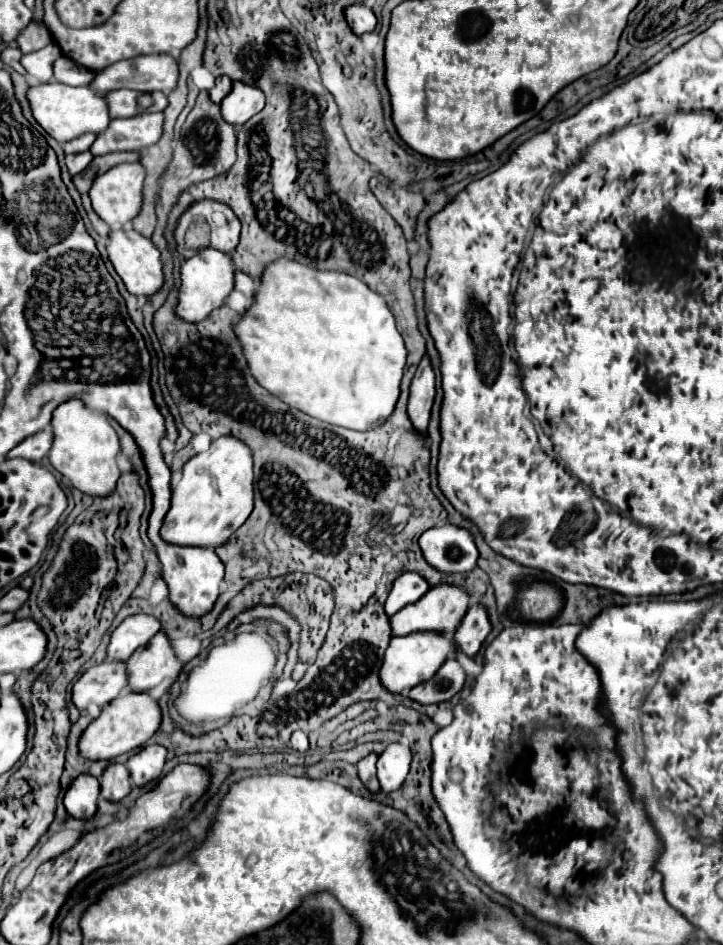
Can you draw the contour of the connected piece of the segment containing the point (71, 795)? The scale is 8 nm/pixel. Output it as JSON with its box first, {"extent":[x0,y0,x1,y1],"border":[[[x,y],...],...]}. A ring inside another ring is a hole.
{"extent":[64,774,100,820],"border":[[[80,774],[72,780],[64,794],[64,806],[70,816],[78,820],[88,820],[96,812],[96,800],[100,794],[100,784],[90,774]]]}

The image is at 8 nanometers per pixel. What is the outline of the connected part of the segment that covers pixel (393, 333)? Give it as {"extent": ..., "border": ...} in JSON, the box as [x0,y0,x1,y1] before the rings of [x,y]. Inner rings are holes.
{"extent":[236,258,406,432],"border":[[[278,258],[260,280],[254,306],[236,324],[254,378],[288,406],[334,426],[366,432],[382,426],[396,408],[406,366],[406,344],[380,294],[342,272],[320,272]]]}

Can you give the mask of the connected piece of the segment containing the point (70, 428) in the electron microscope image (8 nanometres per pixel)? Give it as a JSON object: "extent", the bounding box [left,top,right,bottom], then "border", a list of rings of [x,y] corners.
{"extent":[50,398,120,498],"border":[[[72,398],[56,408],[52,418],[52,430],[56,434],[56,442],[50,450],[52,466],[80,492],[100,498],[110,496],[116,490],[116,482],[120,478],[120,468],[116,462],[120,442],[108,418],[100,412],[88,410],[80,400]]]}

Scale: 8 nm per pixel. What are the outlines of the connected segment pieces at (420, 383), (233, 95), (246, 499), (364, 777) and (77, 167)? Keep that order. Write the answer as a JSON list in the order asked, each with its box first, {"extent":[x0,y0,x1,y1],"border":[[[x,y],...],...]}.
[{"extent":[408,356,436,432],"border":[[[424,356],[416,376],[410,386],[410,400],[408,400],[408,416],[418,432],[426,432],[428,420],[430,420],[430,410],[434,404],[436,396],[436,374],[430,364],[430,358]]]},{"extent":[220,82,264,126],"border":[[[234,82],[232,92],[222,100],[220,108],[228,124],[242,126],[264,108],[264,92],[244,82]]]},{"extent":[160,436,254,546],"border":[[[220,436],[206,452],[192,456],[182,480],[172,496],[170,512],[164,518],[160,536],[178,546],[222,546],[252,514],[254,508],[254,470],[252,448],[236,436]]]},{"extent":[356,754,380,792],"border":[[[368,754],[366,758],[362,758],[356,764],[358,774],[360,774],[360,780],[372,792],[378,792],[380,790],[380,784],[378,784],[378,778],[376,778],[376,760],[378,760],[378,754]]]},{"extent":[66,152,92,176],"border":[[[82,152],[82,154],[68,154],[66,156],[66,166],[68,166],[68,172],[72,176],[80,174],[84,168],[88,168],[88,164],[92,162],[92,154],[90,152]]]}]

